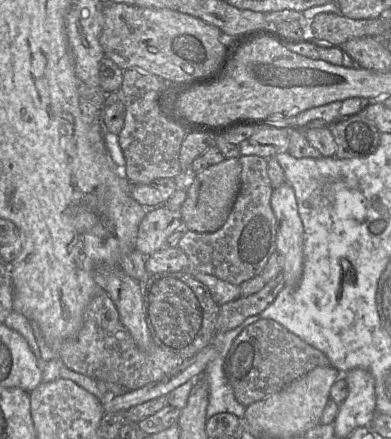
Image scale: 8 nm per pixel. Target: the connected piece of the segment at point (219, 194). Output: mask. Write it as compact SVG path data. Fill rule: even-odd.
M226 158L216 165L207 166L195 175L181 206L181 219L186 230L212 233L224 225L240 190L241 171L242 167L238 158Z

